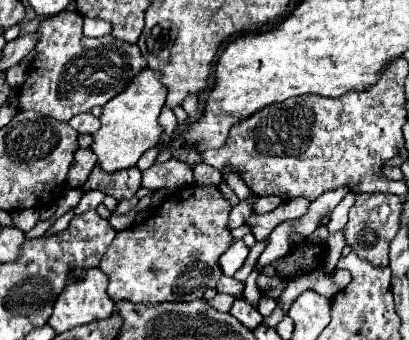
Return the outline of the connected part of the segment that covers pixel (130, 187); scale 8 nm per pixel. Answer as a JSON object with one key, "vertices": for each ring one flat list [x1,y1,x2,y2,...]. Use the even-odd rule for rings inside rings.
{"vertices":[[95,166,89,180,81,186,81,190,83,192,101,190,103,194,109,194,117,200,129,200,135,196,139,186,141,186,141,170,137,166,113,174,107,174,99,166]]}

